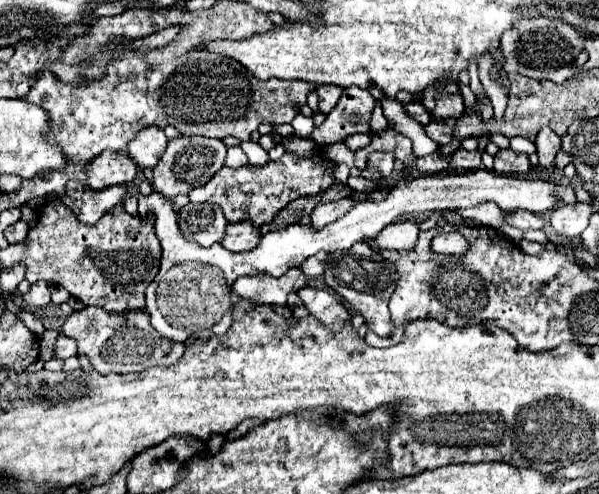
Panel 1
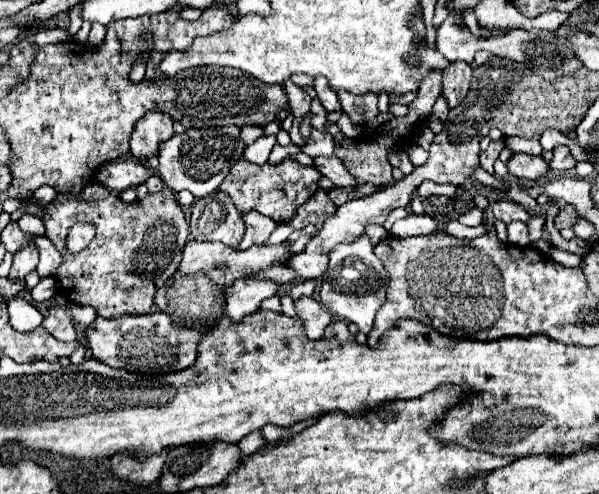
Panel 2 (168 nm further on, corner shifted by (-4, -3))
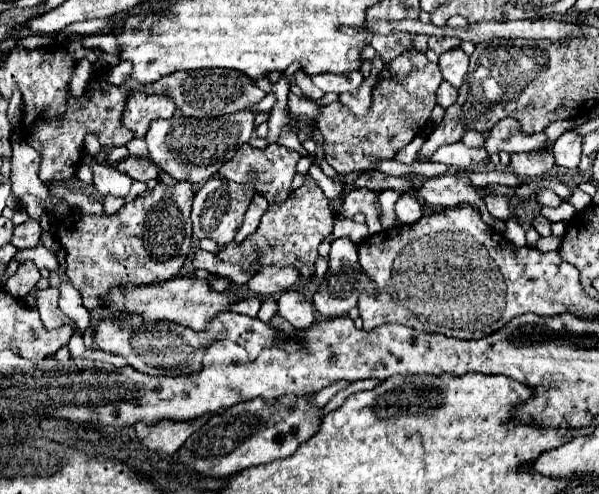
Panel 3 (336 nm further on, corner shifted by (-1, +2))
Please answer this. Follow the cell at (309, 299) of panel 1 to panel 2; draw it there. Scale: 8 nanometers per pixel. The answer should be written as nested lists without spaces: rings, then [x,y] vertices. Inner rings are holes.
[[[302,297],[294,303],[294,307],[296,307],[296,313],[298,313],[298,319],[304,325],[306,337],[312,339],[312,341],[320,339],[326,325],[332,321],[332,315],[324,309],[324,305],[318,303],[312,297]]]

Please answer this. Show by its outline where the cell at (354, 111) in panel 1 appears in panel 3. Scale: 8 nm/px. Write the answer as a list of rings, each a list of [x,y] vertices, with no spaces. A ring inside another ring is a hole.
[[[353,72],[353,74],[317,74],[311,78],[319,88],[323,88],[325,92],[333,92],[333,94],[343,94],[343,92],[357,92],[359,86],[363,84],[363,74],[361,72]]]

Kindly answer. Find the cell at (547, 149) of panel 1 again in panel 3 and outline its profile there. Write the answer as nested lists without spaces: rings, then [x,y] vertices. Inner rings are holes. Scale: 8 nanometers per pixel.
[[[565,132],[561,134],[553,148],[551,154],[555,158],[557,166],[565,166],[565,168],[577,168],[579,160],[581,160],[581,136],[575,132]]]

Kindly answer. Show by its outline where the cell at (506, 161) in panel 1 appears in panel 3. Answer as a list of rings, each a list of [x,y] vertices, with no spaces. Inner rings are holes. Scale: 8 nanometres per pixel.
[[[537,150],[537,152],[527,152],[527,154],[511,154],[511,164],[509,168],[513,170],[513,174],[517,174],[519,178],[525,180],[533,180],[533,178],[541,178],[545,172],[549,172],[553,168],[553,156],[549,150]]]

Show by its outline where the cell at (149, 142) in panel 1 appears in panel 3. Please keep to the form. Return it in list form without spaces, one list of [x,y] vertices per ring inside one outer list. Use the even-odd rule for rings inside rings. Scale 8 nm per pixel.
[[[131,94],[125,106],[125,126],[133,132],[135,138],[145,138],[153,120],[171,118],[175,112],[173,100],[167,96],[147,96],[147,94]]]

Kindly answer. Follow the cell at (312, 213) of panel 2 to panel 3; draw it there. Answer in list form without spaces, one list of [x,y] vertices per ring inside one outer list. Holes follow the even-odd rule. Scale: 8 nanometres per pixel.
[[[307,176],[305,184],[297,190],[293,190],[293,198],[281,206],[269,206],[265,212],[265,218],[261,218],[261,226],[253,236],[249,236],[241,244],[227,244],[217,256],[221,260],[229,262],[241,262],[245,270],[249,270],[249,260],[259,258],[259,268],[265,264],[277,264],[287,266],[293,264],[301,270],[301,276],[311,276],[315,272],[315,260],[317,260],[317,248],[323,242],[325,236],[333,232],[333,218],[335,214],[329,210],[329,198],[323,194],[323,190],[317,186],[317,182]]]

